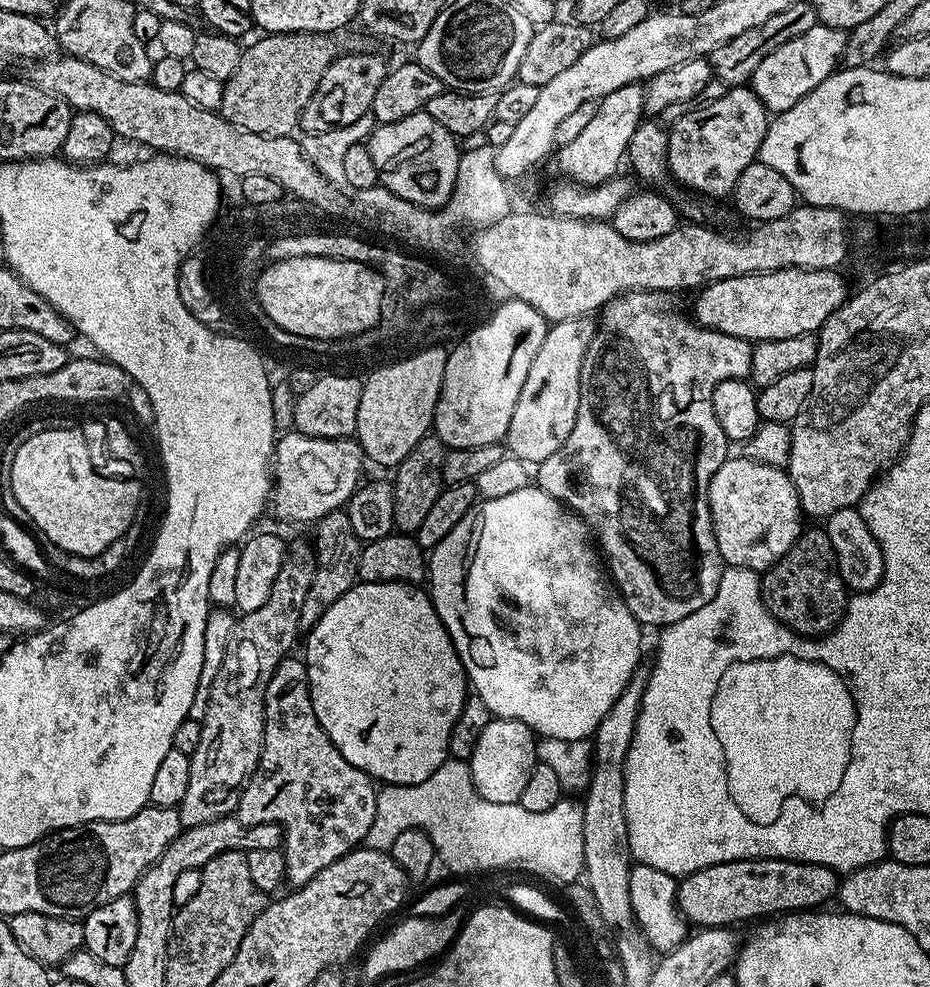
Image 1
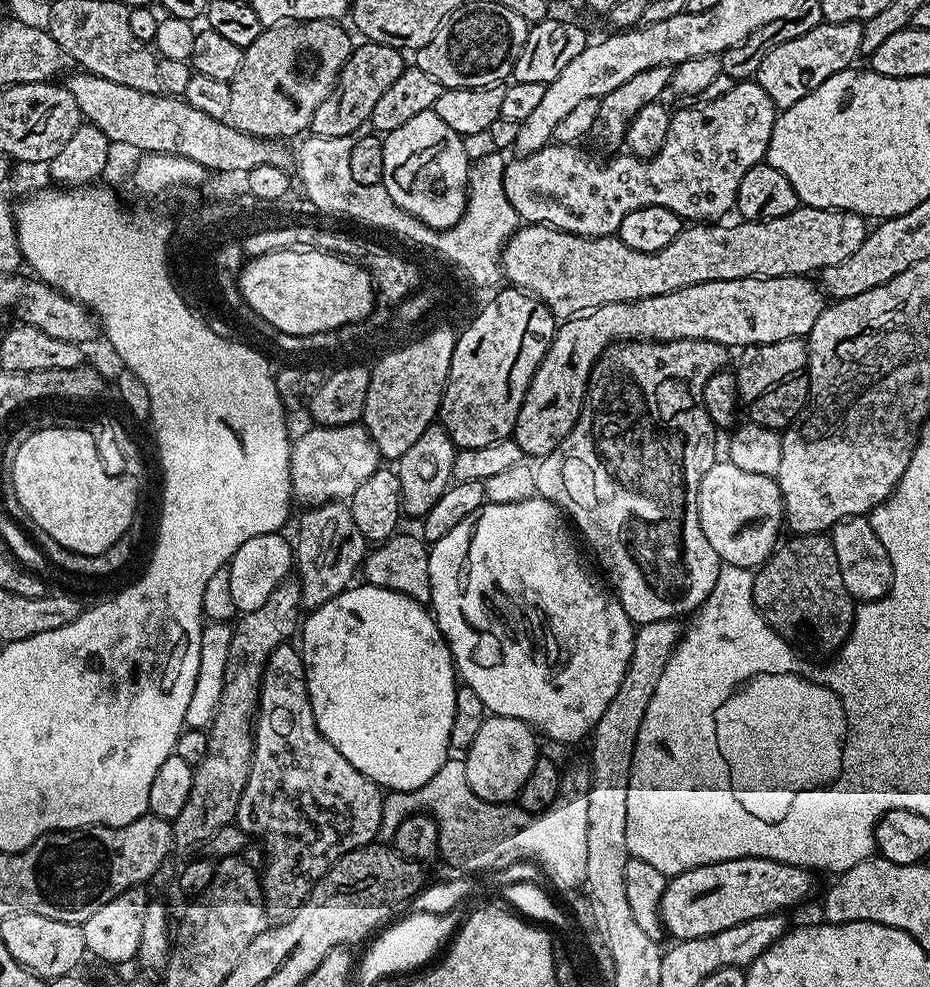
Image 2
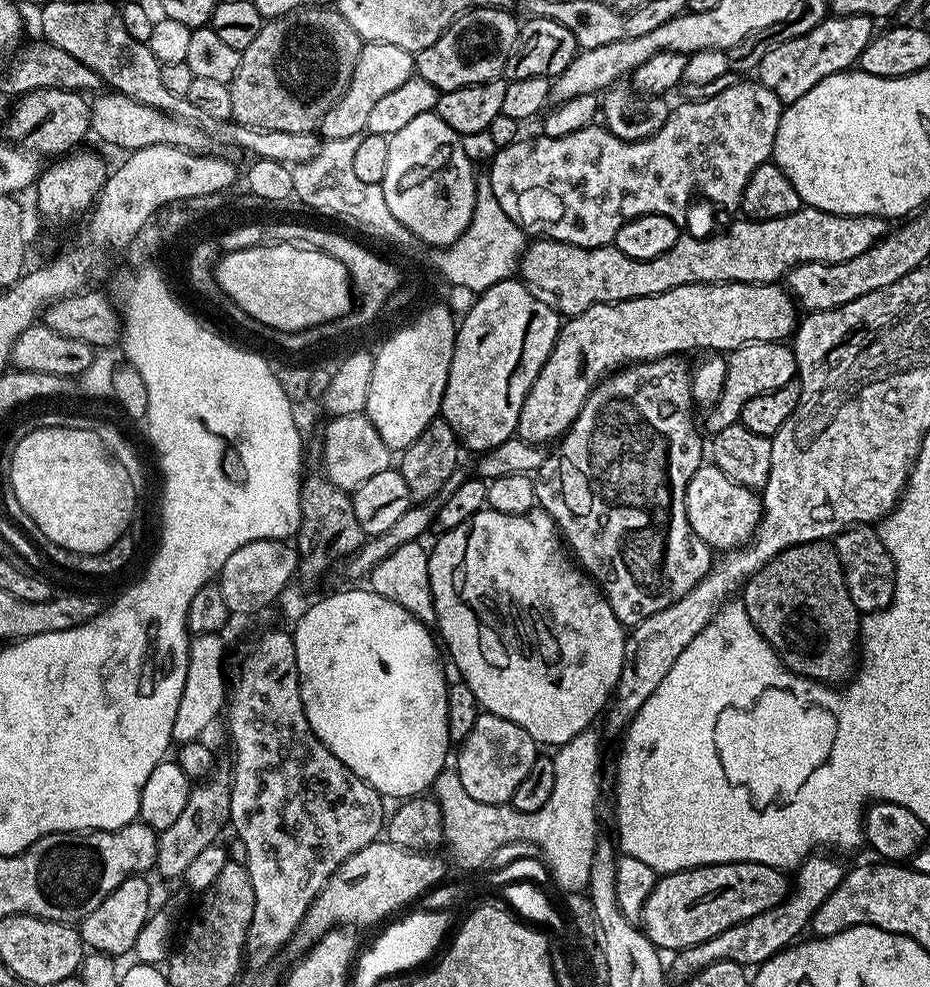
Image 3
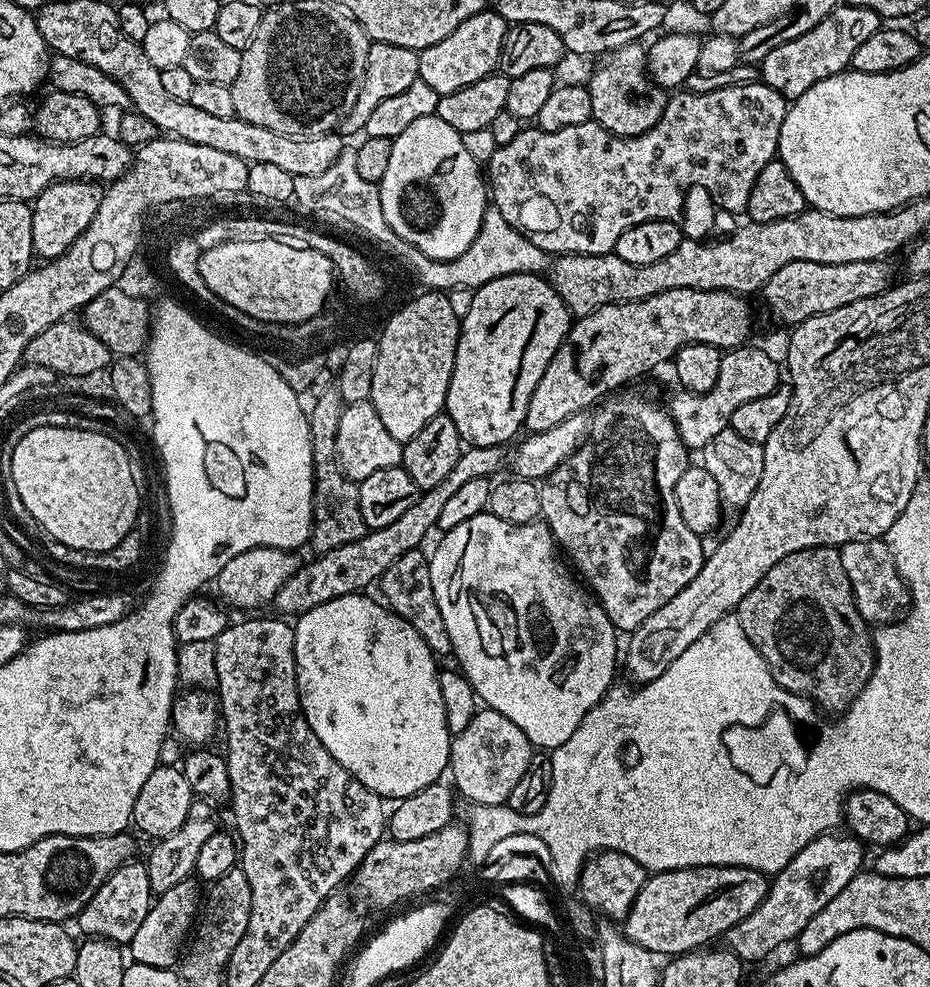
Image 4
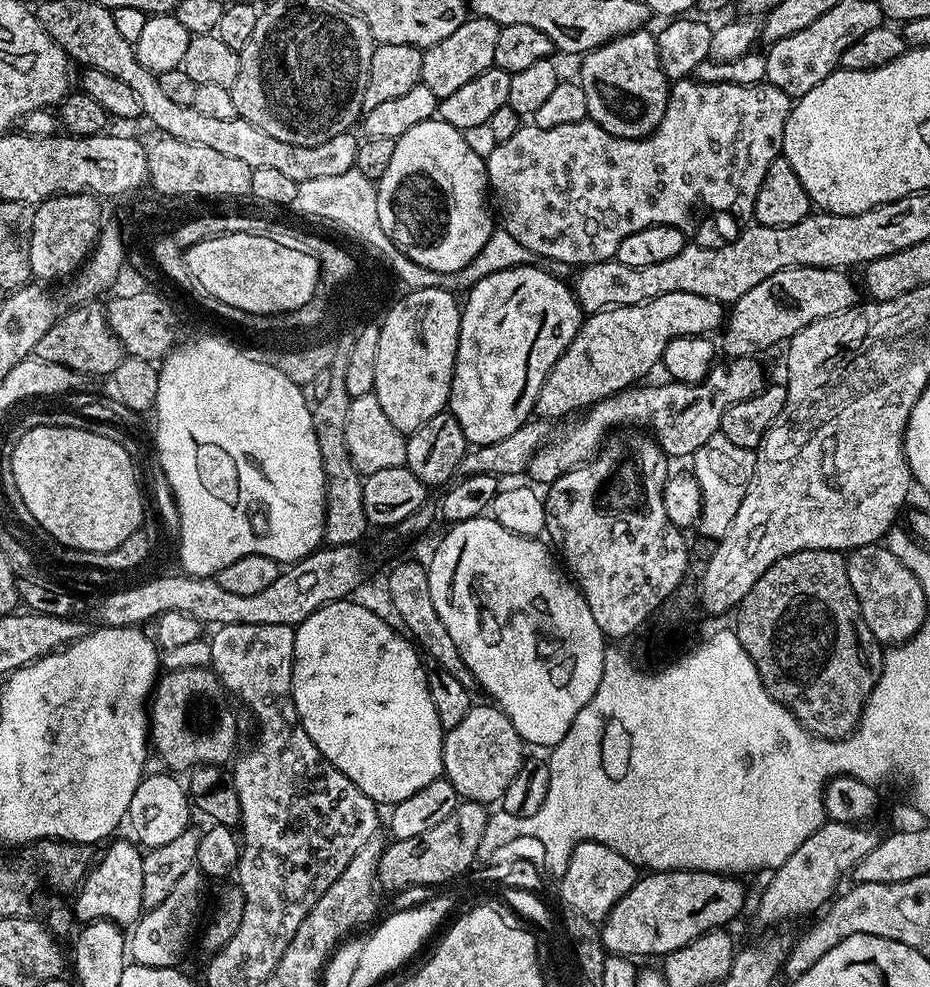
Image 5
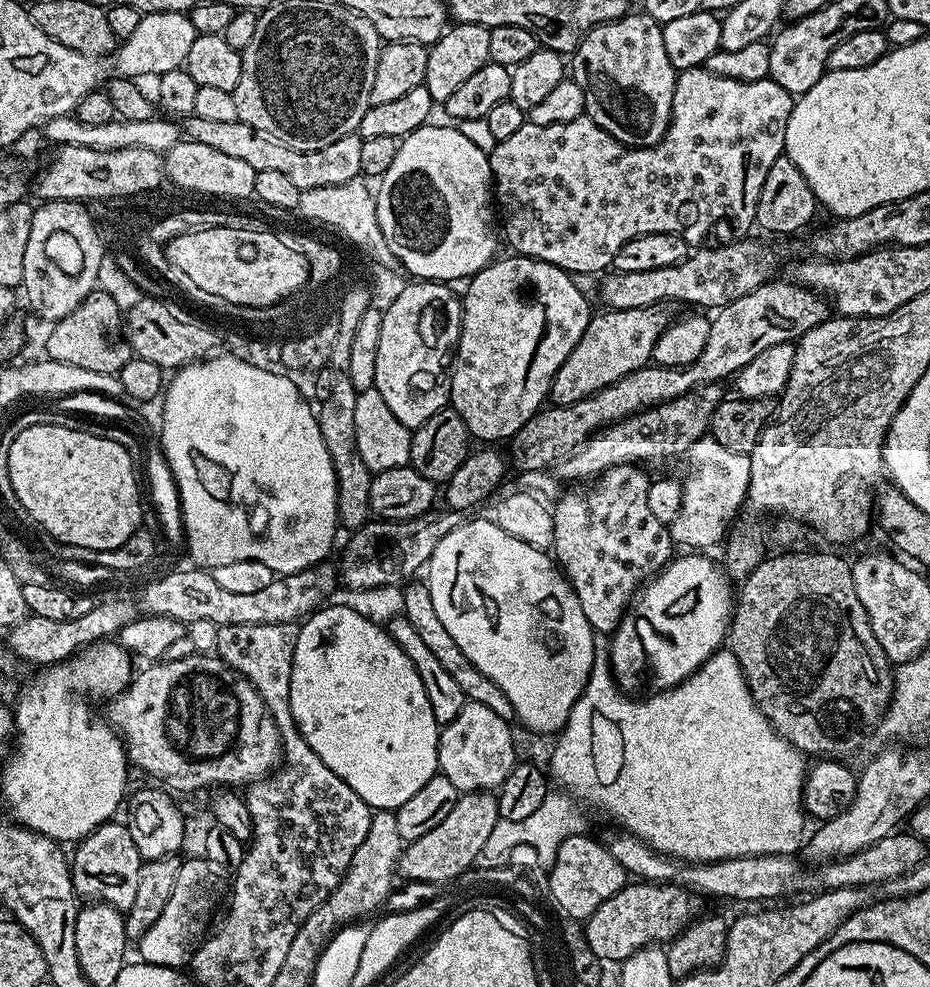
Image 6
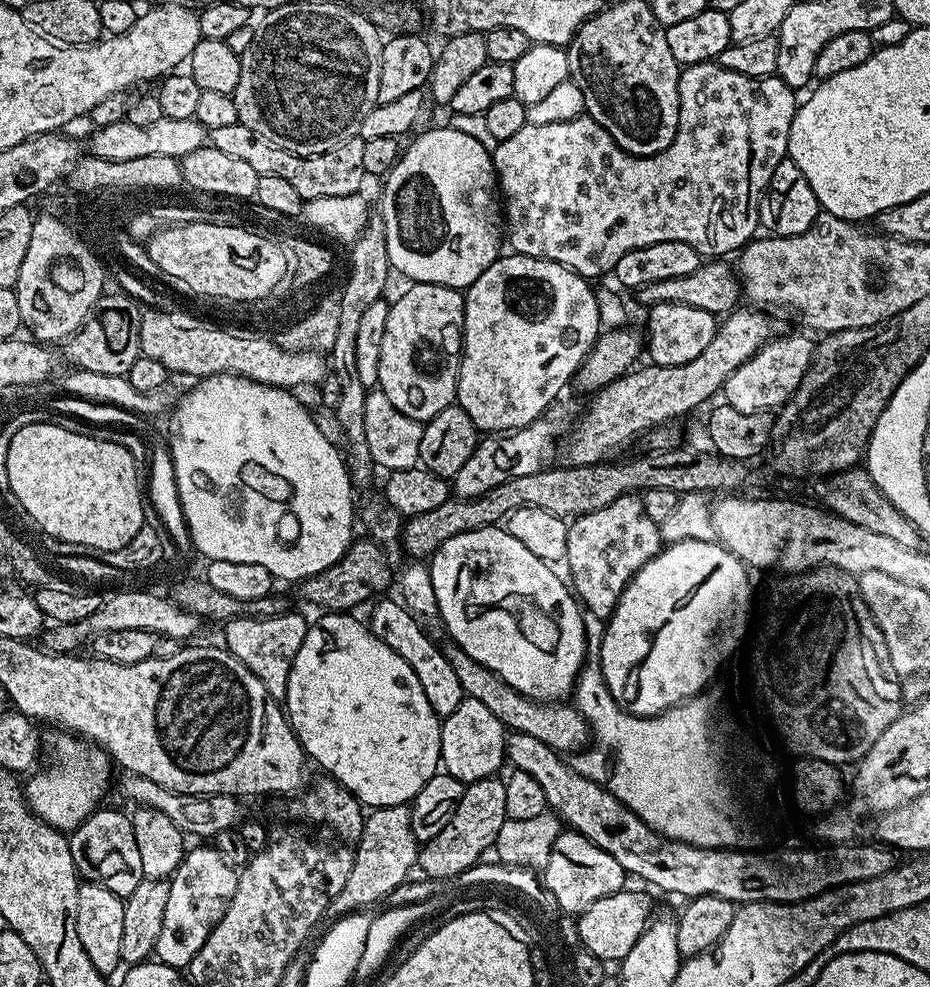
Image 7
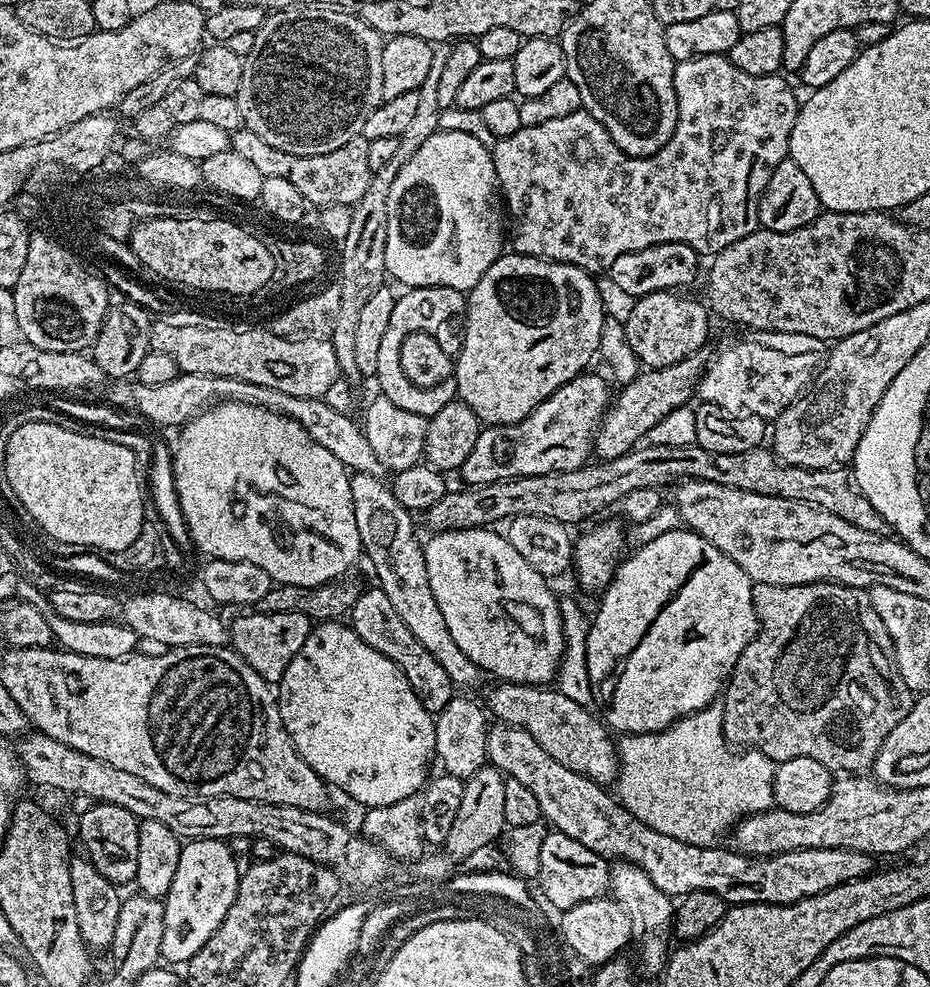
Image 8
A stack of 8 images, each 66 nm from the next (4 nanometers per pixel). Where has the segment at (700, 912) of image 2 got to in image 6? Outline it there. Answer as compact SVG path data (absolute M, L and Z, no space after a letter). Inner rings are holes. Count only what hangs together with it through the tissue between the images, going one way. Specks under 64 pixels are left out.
M625 883L624 888L606 898L606 902L602 902L602 906L598 906L598 910L594 910L594 914L583 925L588 948L601 962L622 962L638 950L657 942L671 942L701 911L695 899L699 900L689 889L681 888L679 884Z

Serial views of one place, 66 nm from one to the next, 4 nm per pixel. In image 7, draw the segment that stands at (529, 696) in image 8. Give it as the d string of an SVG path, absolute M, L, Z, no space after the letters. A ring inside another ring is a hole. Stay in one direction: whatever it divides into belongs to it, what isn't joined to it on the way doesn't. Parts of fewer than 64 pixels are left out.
M448 642L443 645L443 649L450 666L454 666L454 674L458 674L458 682L462 682L464 695L478 698L478 702L488 707L490 714L494 714L494 718L498 718L498 722L502 722L505 729L530 734L530 738L538 738L538 742L550 746L557 754L575 753L589 743L590 733L584 715L571 703L532 700L514 690L486 666L474 662L474 658L470 658L470 654L466 654L458 645Z

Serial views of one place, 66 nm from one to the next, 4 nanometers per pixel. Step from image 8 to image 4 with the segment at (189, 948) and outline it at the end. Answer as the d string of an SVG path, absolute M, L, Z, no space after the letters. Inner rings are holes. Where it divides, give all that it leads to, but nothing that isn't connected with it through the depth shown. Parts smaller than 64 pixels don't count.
M189 878L178 882L178 886L170 886L170 890L155 897L152 909L146 914L142 927L138 934L134 934L130 945L131 959L135 963L155 968L172 968L179 961L202 903L202 888L199 886L195 879Z

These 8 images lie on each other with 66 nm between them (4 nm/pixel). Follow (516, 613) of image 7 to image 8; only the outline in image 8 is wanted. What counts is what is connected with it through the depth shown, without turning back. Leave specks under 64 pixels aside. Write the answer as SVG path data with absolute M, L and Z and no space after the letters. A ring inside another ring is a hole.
M491 527L487 528L463 528L457 532L437 532L431 537L433 540L423 545L424 557L426 558L426 574L430 578L430 590L434 590L434 598L438 602L438 610L442 610L442 618L446 618L446 626L450 626L450 635L454 637L454 642L485 673L493 672L497 681L509 680L511 684L538 684L547 685L548 680L557 675L560 670L560 660L564 657L564 631L562 630L562 618L560 617L560 600L552 593L549 581L514 546L510 546L507 535L500 536Z

